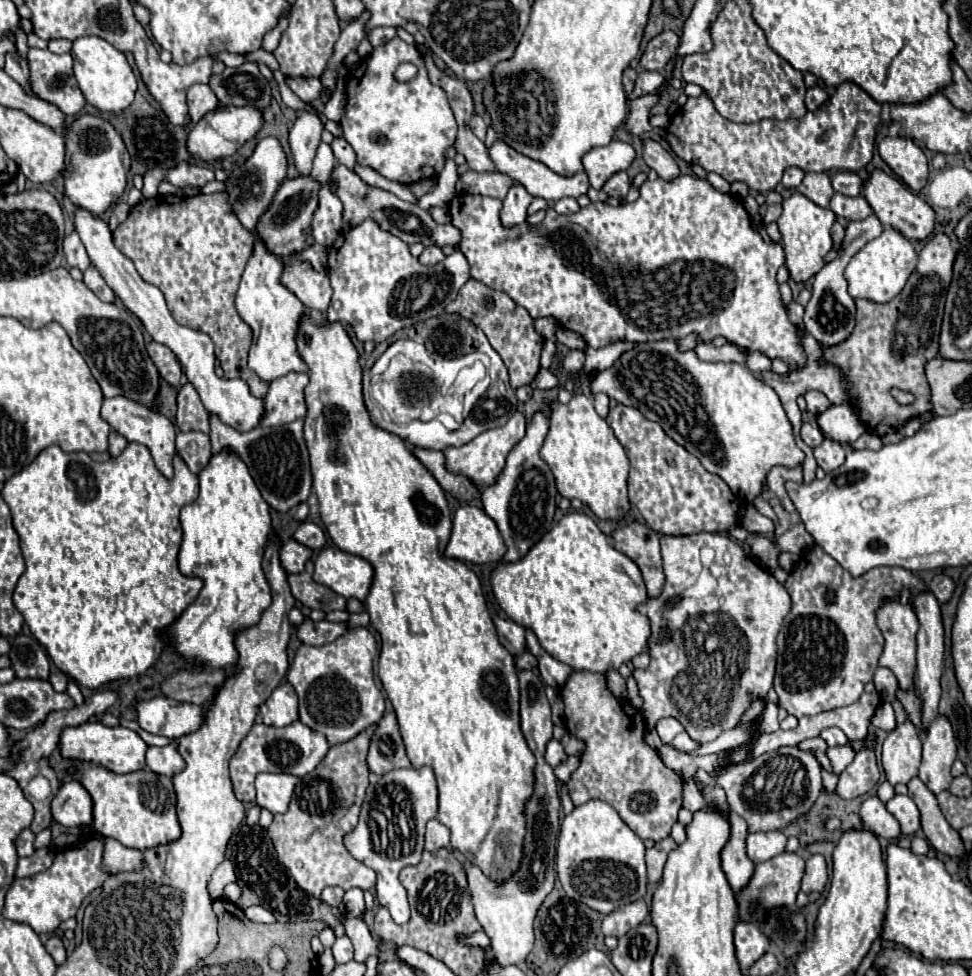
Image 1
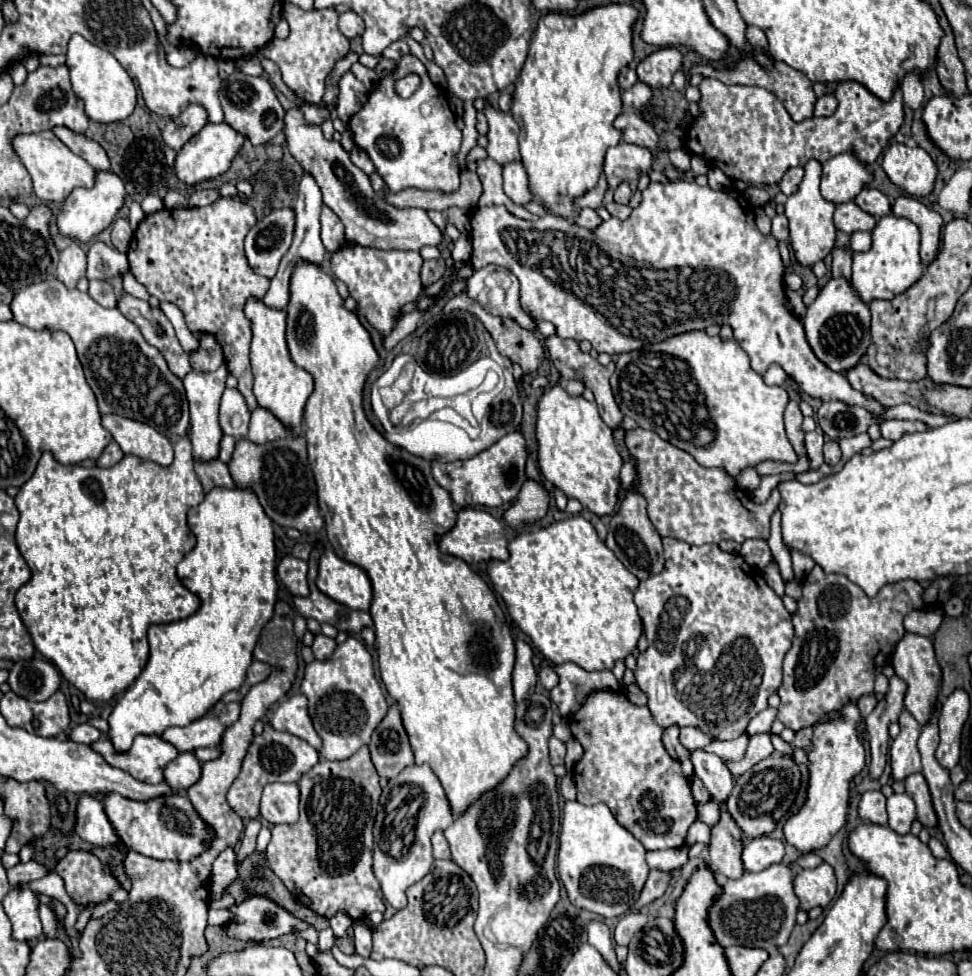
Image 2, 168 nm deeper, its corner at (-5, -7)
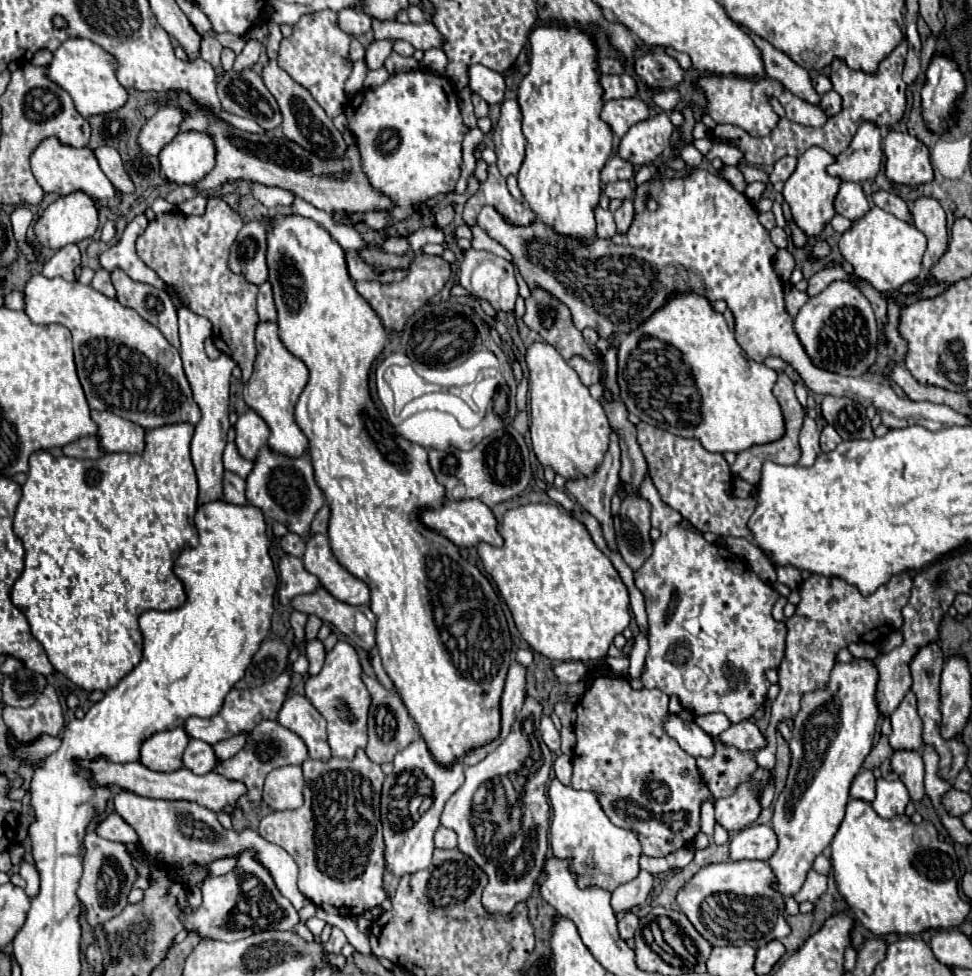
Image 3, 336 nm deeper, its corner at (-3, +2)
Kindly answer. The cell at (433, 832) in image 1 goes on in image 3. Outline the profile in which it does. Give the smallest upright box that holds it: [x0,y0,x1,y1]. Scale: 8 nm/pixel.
[435,827,457,849]

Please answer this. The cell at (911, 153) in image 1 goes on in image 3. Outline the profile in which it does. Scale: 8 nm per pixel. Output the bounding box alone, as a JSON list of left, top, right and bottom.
[883,131,933,185]

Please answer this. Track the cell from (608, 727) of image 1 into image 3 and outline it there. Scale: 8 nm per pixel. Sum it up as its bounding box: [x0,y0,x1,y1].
[573,677,711,857]

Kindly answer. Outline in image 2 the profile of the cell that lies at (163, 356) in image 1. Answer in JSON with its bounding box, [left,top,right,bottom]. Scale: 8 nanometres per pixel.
[117,292,191,378]

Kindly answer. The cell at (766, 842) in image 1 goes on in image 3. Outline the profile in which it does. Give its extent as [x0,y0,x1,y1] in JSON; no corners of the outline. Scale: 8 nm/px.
[731,825,777,861]

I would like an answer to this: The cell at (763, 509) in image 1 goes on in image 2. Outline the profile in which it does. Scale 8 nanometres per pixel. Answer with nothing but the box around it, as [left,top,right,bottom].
[790,550,815,580]

